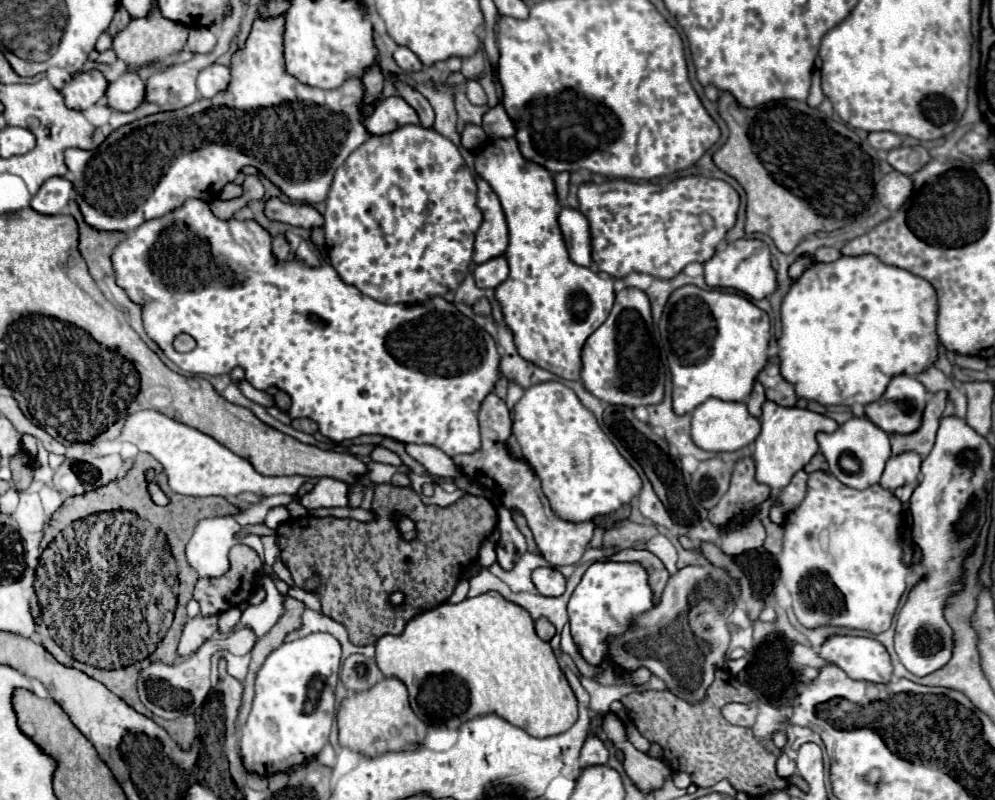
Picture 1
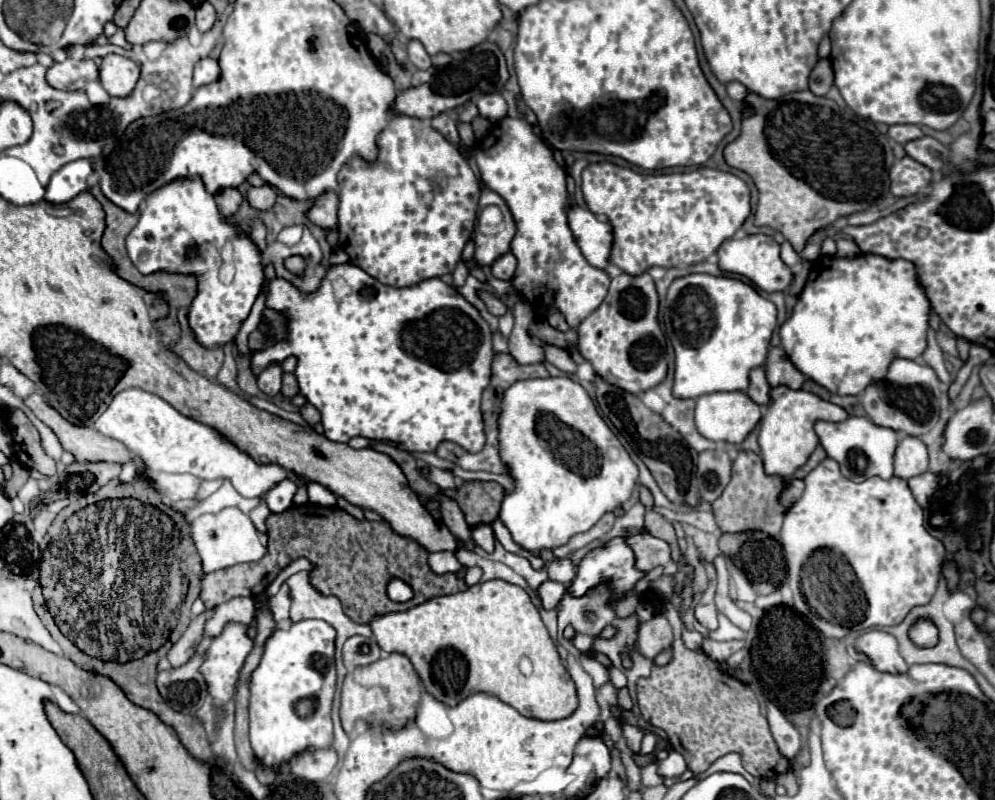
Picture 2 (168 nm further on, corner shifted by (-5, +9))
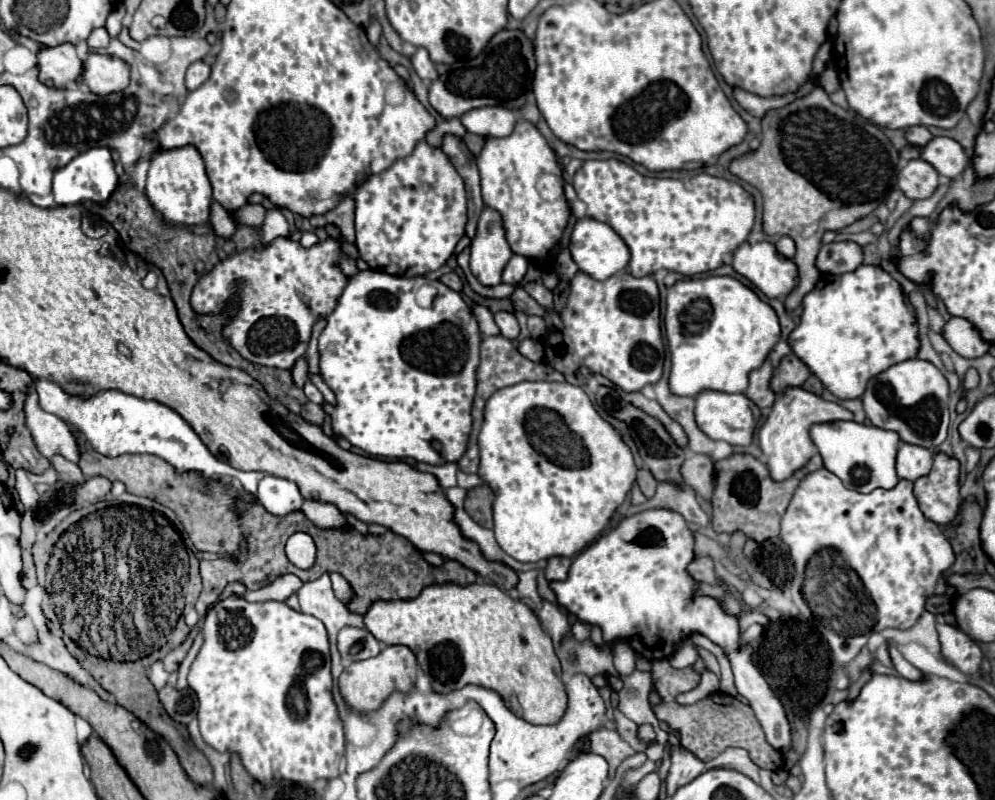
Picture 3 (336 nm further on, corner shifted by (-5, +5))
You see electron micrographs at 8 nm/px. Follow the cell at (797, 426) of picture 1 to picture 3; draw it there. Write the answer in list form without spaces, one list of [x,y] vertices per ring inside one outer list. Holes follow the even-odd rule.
[[[801,387],[785,389],[777,397],[775,405],[771,407],[769,417],[759,429],[759,445],[761,445],[761,451],[767,455],[767,467],[769,467],[771,479],[773,481],[789,479],[797,469],[801,469],[815,455],[815,443],[809,437],[811,425],[831,423],[831,421],[841,421],[841,419],[849,421],[853,419],[853,415],[845,407],[825,401],[817,397],[815,393],[809,393]]]

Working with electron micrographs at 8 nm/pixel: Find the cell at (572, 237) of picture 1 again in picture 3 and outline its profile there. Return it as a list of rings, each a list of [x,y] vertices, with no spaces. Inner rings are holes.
[[[591,217],[577,219],[577,223],[573,225],[571,241],[569,241],[569,251],[571,251],[571,257],[577,263],[579,271],[591,275],[597,281],[609,279],[617,271],[625,269],[627,263],[629,263],[629,249],[625,245],[625,241],[611,229],[611,225],[595,221]]]

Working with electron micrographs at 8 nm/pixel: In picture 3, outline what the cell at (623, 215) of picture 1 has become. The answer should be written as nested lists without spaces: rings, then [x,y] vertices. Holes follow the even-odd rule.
[[[607,159],[607,161],[585,161],[575,173],[573,187],[577,197],[587,205],[587,217],[609,223],[617,235],[627,243],[631,259],[627,271],[633,277],[653,275],[659,269],[677,271],[683,275],[699,275],[713,271],[723,265],[723,257],[733,253],[749,235],[755,221],[753,197],[735,181],[699,173],[689,179],[689,187],[673,178],[648,177],[637,173],[631,165]]]

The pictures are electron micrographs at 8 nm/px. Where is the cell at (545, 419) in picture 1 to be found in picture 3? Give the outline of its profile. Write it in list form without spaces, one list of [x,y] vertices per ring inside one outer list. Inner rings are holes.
[[[521,381],[491,395],[479,433],[479,477],[495,491],[495,539],[517,561],[535,563],[549,557],[573,557],[595,541],[635,483],[637,467],[621,435],[603,421],[579,385]]]

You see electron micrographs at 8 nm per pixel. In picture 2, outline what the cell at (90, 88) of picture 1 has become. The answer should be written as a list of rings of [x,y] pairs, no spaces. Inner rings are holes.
[[[67,57],[65,61],[55,61],[47,69],[47,83],[63,91],[83,89],[87,81],[97,79],[99,79],[99,65],[93,59]]]

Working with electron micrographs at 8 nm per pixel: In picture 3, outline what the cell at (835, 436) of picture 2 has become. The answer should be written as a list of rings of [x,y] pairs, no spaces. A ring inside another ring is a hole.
[[[833,421],[811,427],[811,439],[823,457],[825,469],[833,471],[845,487],[869,493],[877,487],[891,489],[897,485],[899,477],[895,473],[895,453],[899,445],[899,435],[895,431],[885,431],[873,425],[855,421]]]

